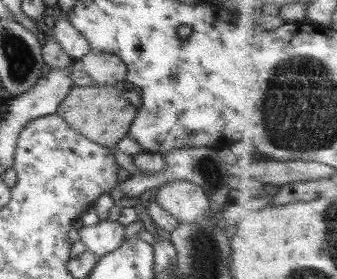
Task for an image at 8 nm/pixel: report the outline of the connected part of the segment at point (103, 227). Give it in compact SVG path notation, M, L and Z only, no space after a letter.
M105 219L93 226L82 226L77 229L78 240L83 243L87 252L92 252L99 258L122 244L123 228L124 226L119 222Z

